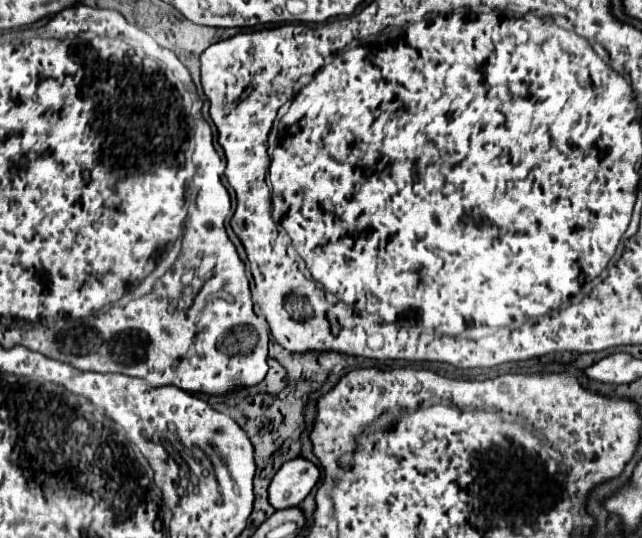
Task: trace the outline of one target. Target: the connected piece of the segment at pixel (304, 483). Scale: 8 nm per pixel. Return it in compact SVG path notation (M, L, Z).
M299 456L281 466L281 470L275 474L271 486L269 486L269 502L273 508L291 508L301 504L307 494L313 490L313 486L319 482L321 472L319 468Z

